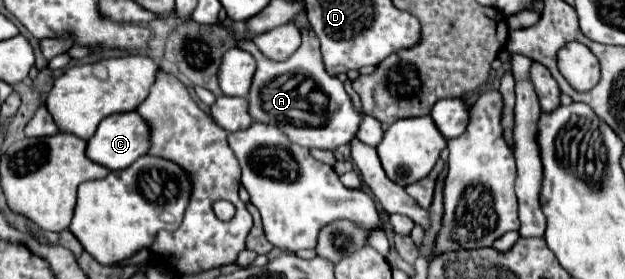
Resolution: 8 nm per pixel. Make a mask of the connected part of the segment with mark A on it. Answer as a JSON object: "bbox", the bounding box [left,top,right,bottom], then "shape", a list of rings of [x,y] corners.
{"bbox":[237,32,361,150],"shape":[[[313,32],[303,34],[303,44],[285,62],[267,60],[249,40],[239,40],[237,46],[249,48],[253,58],[257,60],[251,92],[247,96],[249,114],[255,122],[277,126],[293,144],[305,148],[335,150],[351,140],[351,136],[359,128],[361,114],[353,108],[343,82],[325,72],[319,52],[319,40]]]}

